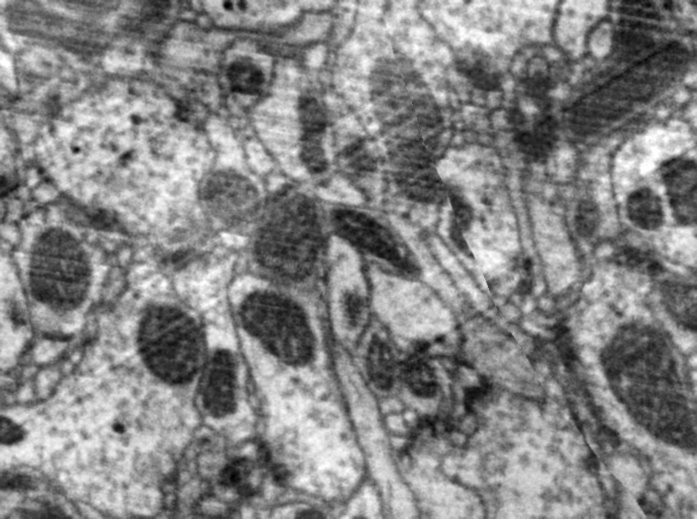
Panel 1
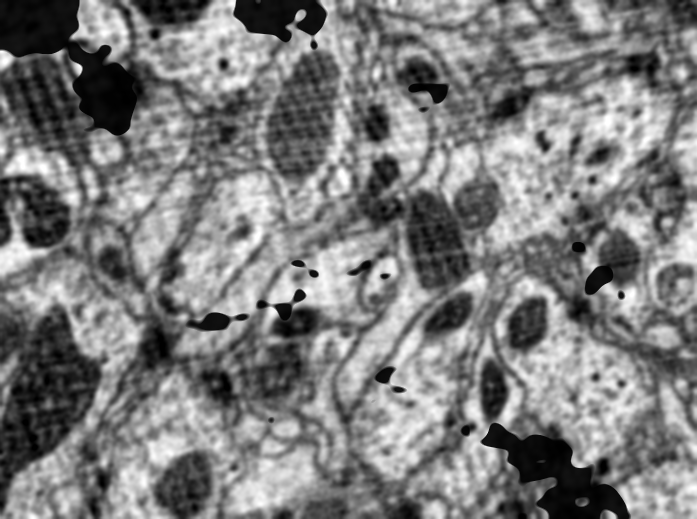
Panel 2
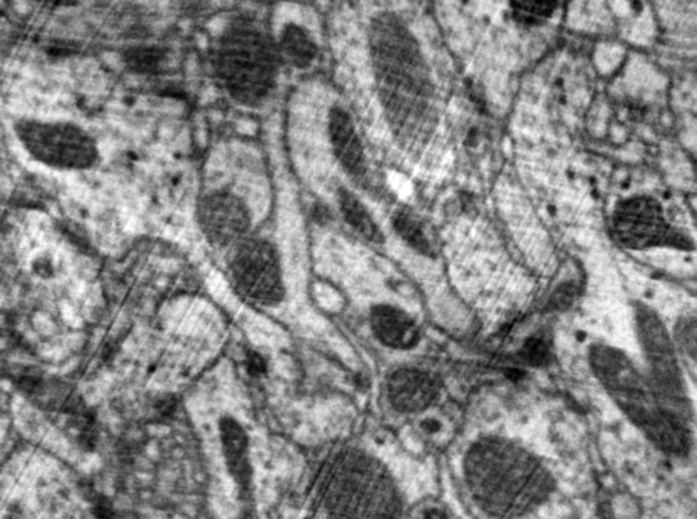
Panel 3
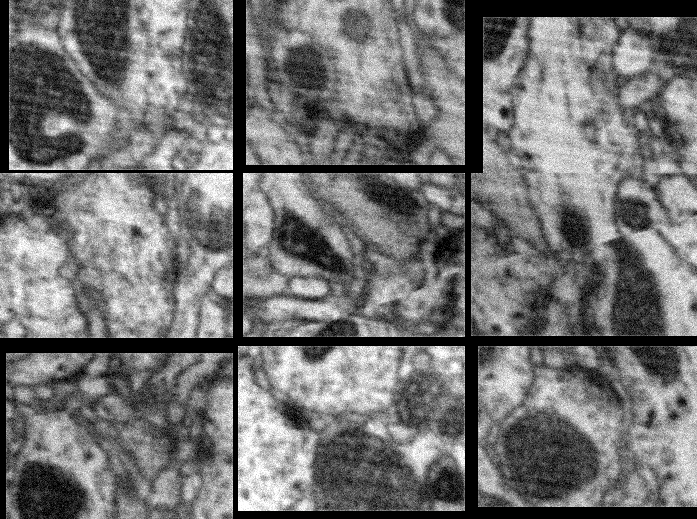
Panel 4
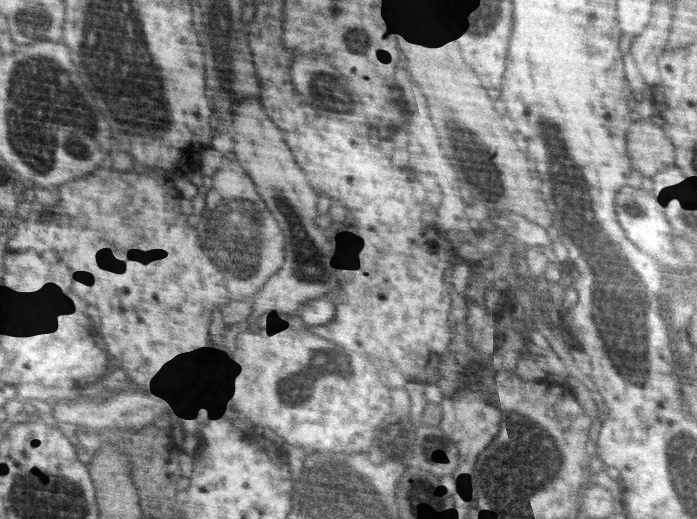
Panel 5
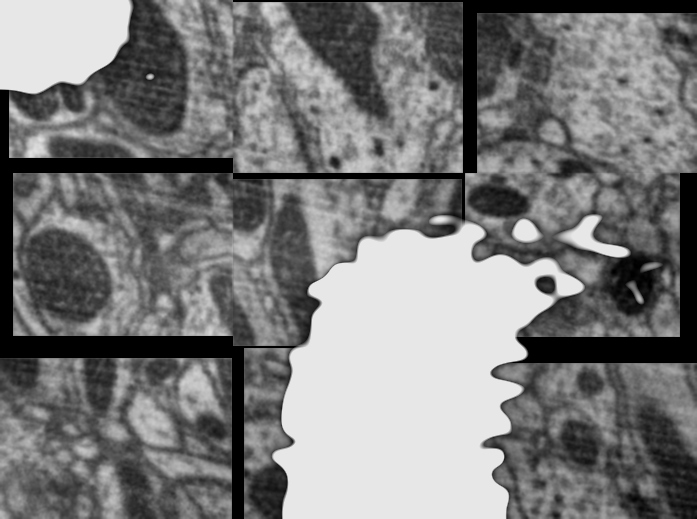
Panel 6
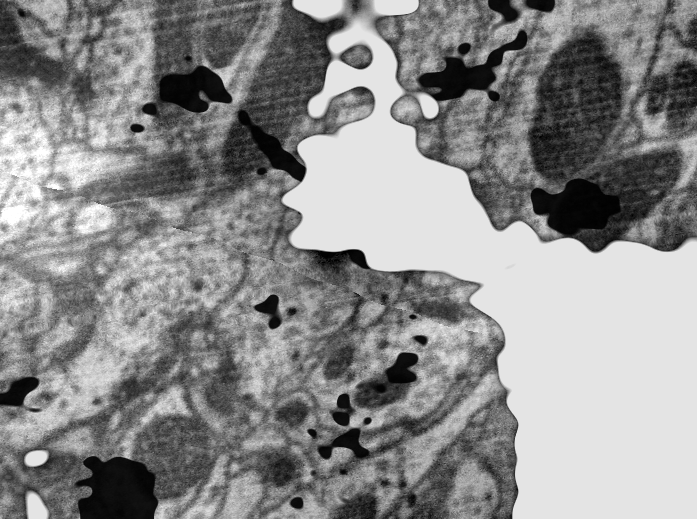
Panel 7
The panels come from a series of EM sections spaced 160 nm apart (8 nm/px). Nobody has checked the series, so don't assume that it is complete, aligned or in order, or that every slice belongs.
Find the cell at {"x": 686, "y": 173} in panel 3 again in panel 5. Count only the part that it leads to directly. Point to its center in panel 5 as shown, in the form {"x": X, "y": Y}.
{"x": 651, "y": 150}

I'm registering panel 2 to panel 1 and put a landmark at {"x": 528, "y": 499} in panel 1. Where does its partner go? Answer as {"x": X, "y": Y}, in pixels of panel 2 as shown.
{"x": 169, "y": 495}

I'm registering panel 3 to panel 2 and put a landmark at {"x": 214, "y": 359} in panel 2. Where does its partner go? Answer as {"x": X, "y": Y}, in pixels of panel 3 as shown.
{"x": 474, "y": 363}

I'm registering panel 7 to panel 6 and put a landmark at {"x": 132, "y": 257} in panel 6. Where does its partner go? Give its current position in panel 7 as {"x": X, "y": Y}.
{"x": 97, "y": 444}

